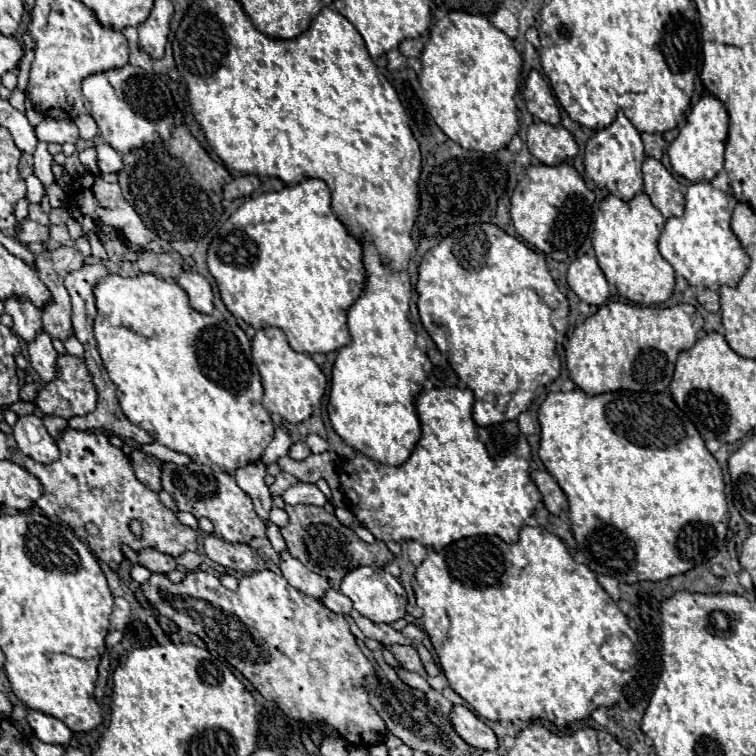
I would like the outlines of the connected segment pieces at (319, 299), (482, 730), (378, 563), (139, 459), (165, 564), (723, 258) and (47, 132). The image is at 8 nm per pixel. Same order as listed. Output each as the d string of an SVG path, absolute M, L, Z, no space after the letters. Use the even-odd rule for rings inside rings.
M307 178L305 182L301 182L297 186L285 186L281 192L267 192L267 194L261 194L257 198L245 200L239 206L239 210L221 226L217 238L211 242L211 246L207 250L207 266L209 266L211 276L217 282L217 288L219 288L223 304L227 306L227 310L235 318L243 318L255 330L261 330L265 326L281 328L285 332L285 336L287 336L289 346L295 352L303 352L303 354L321 352L321 354L327 354L327 352L339 350L339 348L343 348L343 346L347 346L351 342L351 336L347 332L347 310L355 302L355 298L361 294L363 282L365 282L365 272L363 272L363 264L361 264L361 244L353 236L347 234L345 226L333 214L333 210L331 210L331 194L329 194L329 188L327 188L327 184L323 180Z
M453 706L451 714L451 724L455 728L455 732L459 732L459 736L473 748L479 750L497 750L497 738L493 734L493 730L481 722L469 708L465 706Z
M297 504L297 506L285 506L285 512L289 514L289 524L281 528L281 534L287 542L287 550L303 564L307 564L313 572L317 572L327 580L343 578L357 566L383 568L393 558L385 542L373 542L373 544L361 542L351 528L343 526L335 518L335 514L329 514L325 508Z
M133 450L131 464L133 464L135 476L139 478L141 484L151 488L153 492L161 490L161 470L159 470L161 462L157 462L157 458L153 458L141 450Z
M143 548L137 552L139 564L152 572L171 572L177 568L173 556L159 552L157 548Z
M695 182L685 192L685 214L681 218L667 220L667 224L661 232L661 238L659 238L659 252L673 266L675 274L683 276L691 286L703 286L707 290L719 290L721 286L735 288L749 266L749 256L745 254L741 242L733 234L729 220L731 220L729 196L725 192L713 188L709 182Z
M43 118L43 122L37 126L37 138L45 142L71 142L75 144L79 140L79 128L71 120L51 120Z

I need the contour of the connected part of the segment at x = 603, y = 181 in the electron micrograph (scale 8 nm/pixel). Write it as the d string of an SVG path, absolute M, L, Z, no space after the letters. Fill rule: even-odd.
M619 112L611 126L595 132L585 144L585 158L583 158L585 178L591 180L597 188L607 188L611 194L627 202L635 194L643 192L643 174L641 174L643 160L645 160L645 152L643 152L641 136L633 128L633 124L625 118L625 114Z

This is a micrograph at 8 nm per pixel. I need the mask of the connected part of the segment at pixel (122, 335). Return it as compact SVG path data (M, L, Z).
M109 274L95 286L95 302L97 350L109 378L117 386L121 410L133 424L147 430L159 444L227 474L261 460L263 450L275 436L275 428L261 404L263 386L253 364L251 342L239 326L195 312L179 284L153 274L133 278Z

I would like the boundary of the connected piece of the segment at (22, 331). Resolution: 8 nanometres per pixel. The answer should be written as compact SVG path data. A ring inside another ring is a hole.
M11 296L5 300L5 312L13 318L13 330L25 340L33 340L41 330L41 310L25 298Z

